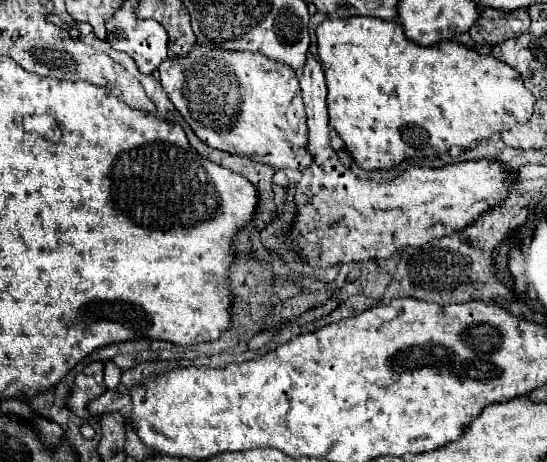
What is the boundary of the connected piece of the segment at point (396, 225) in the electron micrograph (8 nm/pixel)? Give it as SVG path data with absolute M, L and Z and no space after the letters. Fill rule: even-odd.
M307 54L307 66L299 70L299 84L303 94L303 104L307 112L309 126L309 144L313 164L303 170L301 180L295 184L295 222L293 228L285 234L287 248L303 260L313 270L325 270L331 266L339 266L343 262L361 262L361 260L379 260L389 258L395 250L403 246L425 246L433 238L441 238L455 230L465 228L469 222L477 220L479 214L493 208L499 200L507 196L507 190L513 186L509 172L493 160L477 160L477 162L457 162L441 168L421 168L411 166L391 182L375 182L357 178L351 170L347 170L339 160L335 150L329 146L329 115L327 111L327 87L324 72L319 60Z

